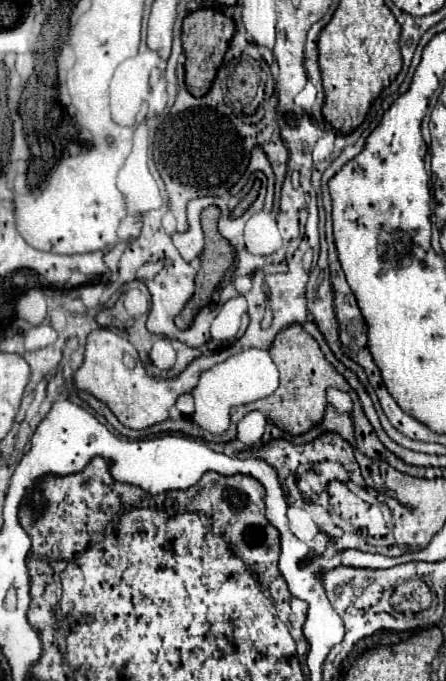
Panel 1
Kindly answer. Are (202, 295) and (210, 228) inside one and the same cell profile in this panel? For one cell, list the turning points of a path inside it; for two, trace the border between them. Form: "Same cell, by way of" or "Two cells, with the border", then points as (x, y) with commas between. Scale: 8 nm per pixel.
Same cell, by way of (212, 262)

